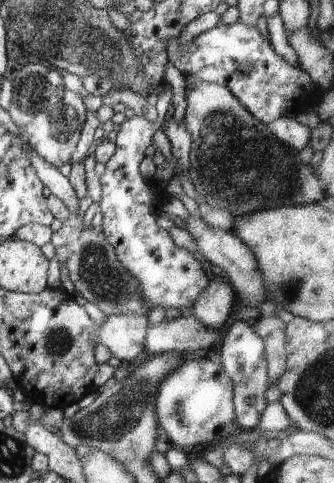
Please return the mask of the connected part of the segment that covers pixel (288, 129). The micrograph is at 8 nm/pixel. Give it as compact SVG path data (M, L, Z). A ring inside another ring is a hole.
M293 114L273 120L268 128L281 144L293 148L293 151L298 153L308 146L311 141L312 130L305 124L297 122Z

